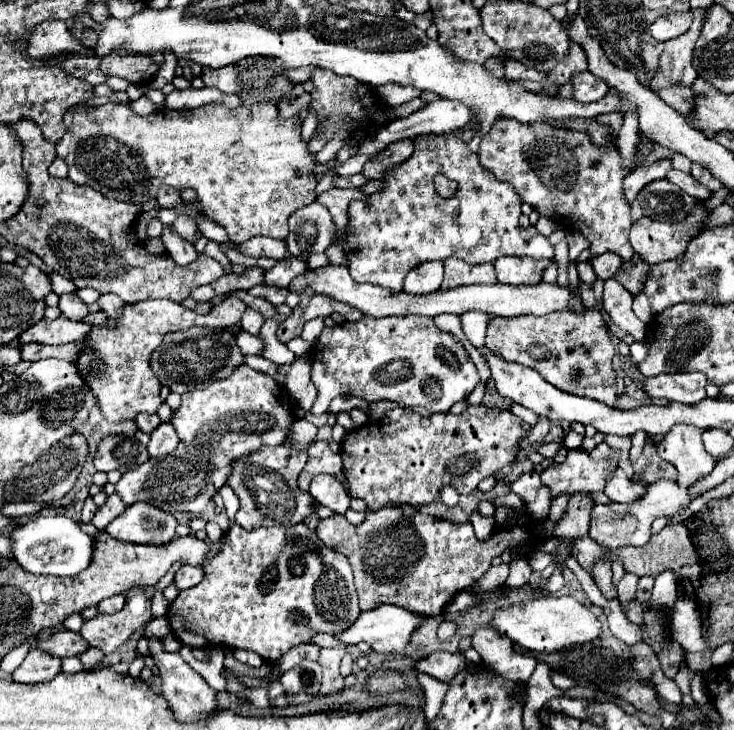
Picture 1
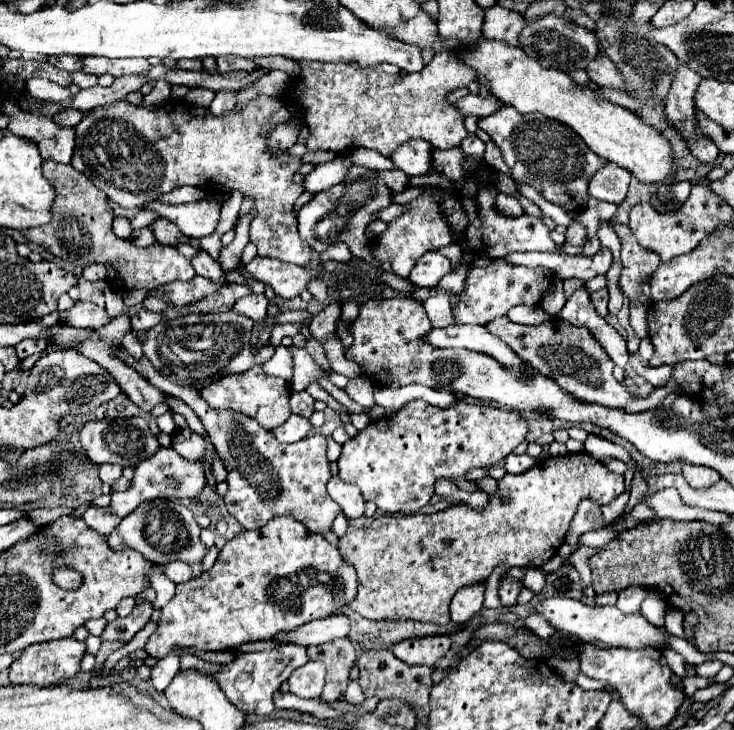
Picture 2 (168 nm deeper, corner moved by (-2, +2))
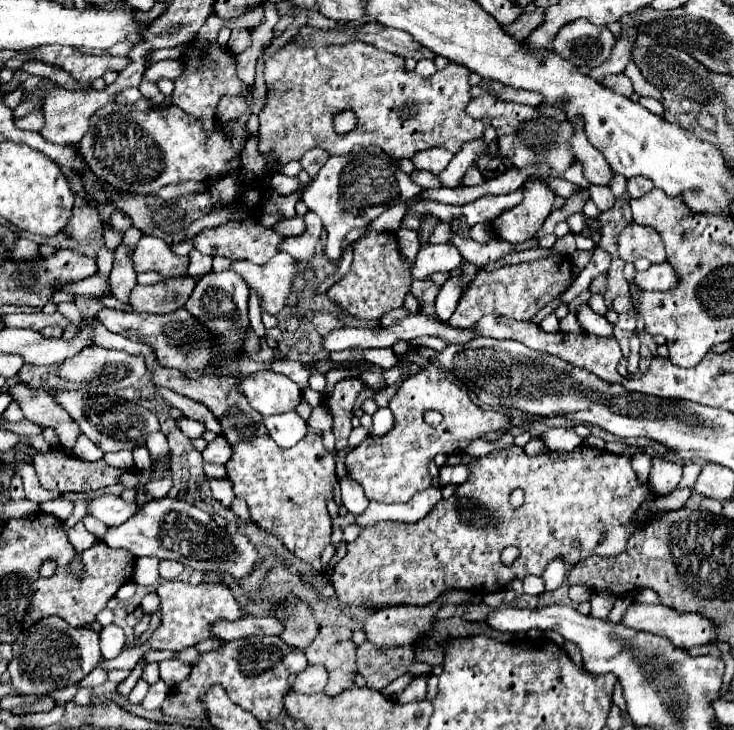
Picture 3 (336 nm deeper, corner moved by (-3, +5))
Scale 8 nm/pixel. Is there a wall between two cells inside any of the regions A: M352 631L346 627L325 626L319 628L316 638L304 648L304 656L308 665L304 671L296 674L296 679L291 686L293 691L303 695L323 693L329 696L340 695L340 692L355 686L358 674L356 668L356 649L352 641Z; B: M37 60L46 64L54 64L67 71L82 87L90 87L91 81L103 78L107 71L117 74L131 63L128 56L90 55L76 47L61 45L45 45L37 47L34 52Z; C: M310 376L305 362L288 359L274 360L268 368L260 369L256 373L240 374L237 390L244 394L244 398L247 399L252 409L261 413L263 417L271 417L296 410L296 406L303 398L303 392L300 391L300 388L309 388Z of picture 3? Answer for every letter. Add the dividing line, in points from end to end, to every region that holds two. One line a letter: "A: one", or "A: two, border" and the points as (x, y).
A: two, border (308, 664), (320, 663), (327, 671), (328, 677), (323, 686), (323, 691)
B: one
C: two, border (268, 368), (289, 376), (299, 388)

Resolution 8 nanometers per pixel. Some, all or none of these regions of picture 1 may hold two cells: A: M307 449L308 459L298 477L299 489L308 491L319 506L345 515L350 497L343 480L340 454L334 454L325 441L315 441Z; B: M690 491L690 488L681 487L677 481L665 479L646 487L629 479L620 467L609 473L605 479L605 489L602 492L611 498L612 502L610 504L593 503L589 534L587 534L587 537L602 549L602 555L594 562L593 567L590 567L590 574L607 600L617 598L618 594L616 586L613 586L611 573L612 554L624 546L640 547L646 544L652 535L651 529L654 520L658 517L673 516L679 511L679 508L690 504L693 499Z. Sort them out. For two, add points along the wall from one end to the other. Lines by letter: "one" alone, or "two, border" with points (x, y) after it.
A: two, border (342, 480), (330, 473), (319, 473), (310, 481), (308, 490)
B: two, border (646, 487), (644, 493), (631, 502), (612, 502)

